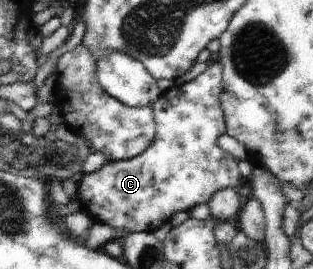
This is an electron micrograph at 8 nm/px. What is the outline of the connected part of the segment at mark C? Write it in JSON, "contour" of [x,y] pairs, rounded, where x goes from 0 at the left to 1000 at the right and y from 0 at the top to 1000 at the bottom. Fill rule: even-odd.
{"contour":[[[687,234],[617,301],[514,342],[508,372],[476,394],[492,431],[498,487],[470,558],[412,595],[342,602],[300,643],[265,643],[243,688],[243,740],[268,773],[265,784],[297,822],[396,855],[403,874],[479,862],[537,825],[559,792],[604,792],[633,762],[668,758],[681,725],[703,706],[760,703],[773,662],[760,628],[764,599],[696,539],[700,509],[722,494],[722,461],[703,398],[703,368],[716,346],[709,312],[709,253],[703,238]]]}

